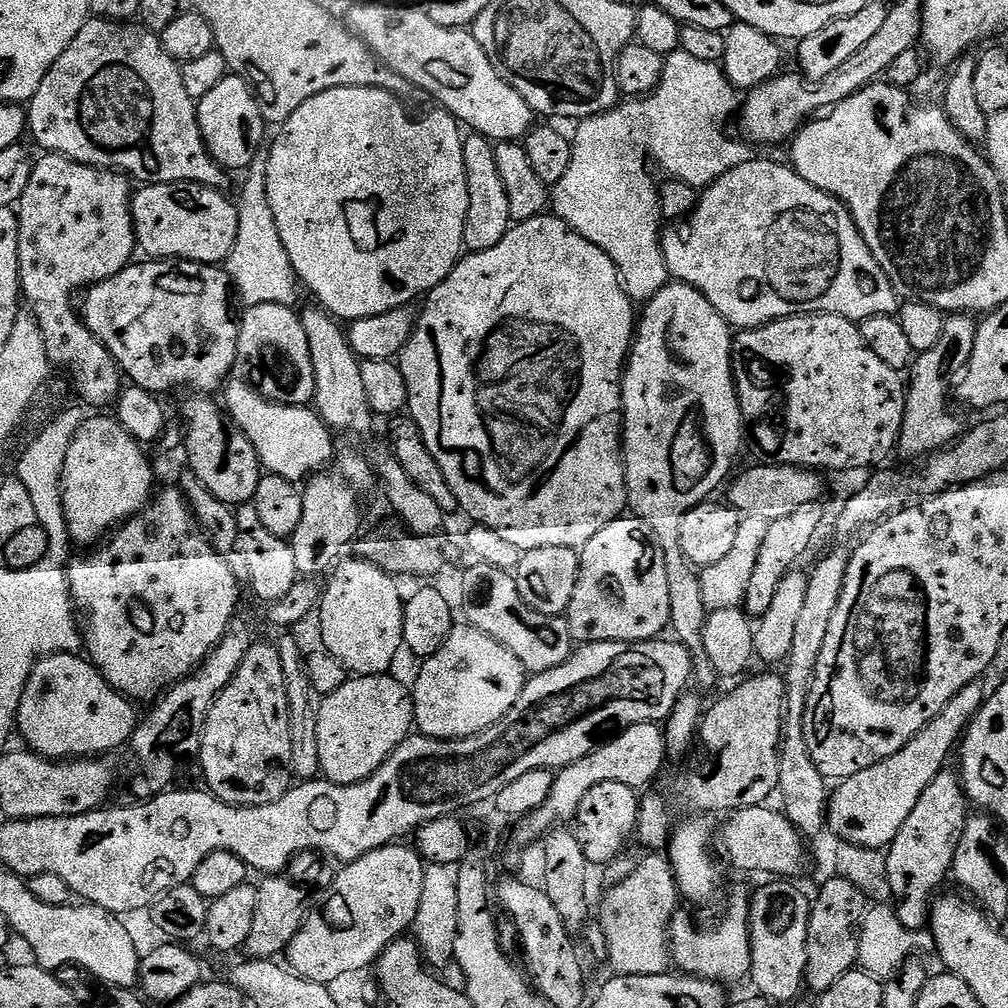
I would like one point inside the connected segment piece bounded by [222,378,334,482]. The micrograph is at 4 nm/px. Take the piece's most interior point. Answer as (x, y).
(293, 441)

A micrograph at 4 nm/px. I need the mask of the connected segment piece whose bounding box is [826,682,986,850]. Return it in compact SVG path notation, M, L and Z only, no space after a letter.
M973 682L962 686L950 702L917 736L910 738L898 754L862 770L848 780L837 783L828 802L827 831L837 836L837 841L846 844L863 844L881 850L894 842L902 822L910 818L922 790L934 782L938 773L945 771L948 755L953 755L958 741L963 737L969 722L978 714L986 699L983 683Z

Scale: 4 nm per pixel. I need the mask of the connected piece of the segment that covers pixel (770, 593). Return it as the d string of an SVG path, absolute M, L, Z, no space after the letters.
M819 503L802 506L794 510L794 514L786 514L786 518L768 521L766 538L762 542L762 550L758 550L758 562L754 565L754 574L750 577L750 587L746 589L746 598L742 605L749 617L759 618L770 610L774 603L774 594L778 594L778 582L786 578L786 574L797 567L796 564L808 552L820 523L824 520L824 512Z

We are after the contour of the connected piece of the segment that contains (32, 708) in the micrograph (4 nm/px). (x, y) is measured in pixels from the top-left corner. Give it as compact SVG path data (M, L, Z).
M56 652L52 656L43 656L34 666L34 670L30 674L30 678L26 682L26 690L22 690L22 702L18 706L18 714L16 715L16 728L24 735L24 740L29 749L35 752L36 755L45 757L49 760L63 760L65 758L100 758L105 754L104 752L112 752L115 748L120 748L129 743L132 738L133 732L136 730L138 723L138 715L134 709L133 701L129 697L119 693L115 688L111 688L106 682L106 678L100 673L96 665L91 660L85 658L83 655L75 652Z

